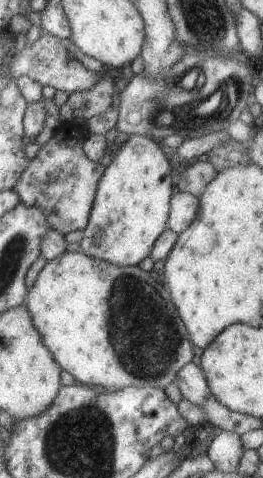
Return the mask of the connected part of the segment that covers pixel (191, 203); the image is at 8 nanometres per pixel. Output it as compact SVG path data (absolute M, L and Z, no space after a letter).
M174 190L169 200L168 220L165 228L174 232L182 232L192 224L197 216L199 198L190 193L180 193Z

